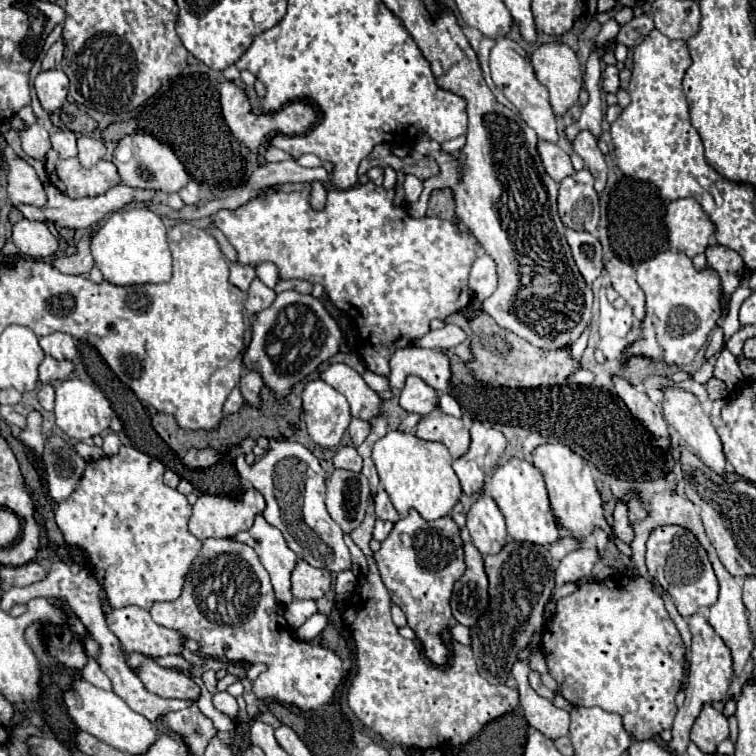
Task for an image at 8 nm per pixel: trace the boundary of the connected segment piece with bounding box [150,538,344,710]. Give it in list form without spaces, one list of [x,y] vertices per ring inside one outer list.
[[[230,538],[204,540],[186,576],[180,598],[156,602],[150,614],[156,624],[196,640],[202,656],[234,664],[268,664],[267,670],[252,683],[252,690],[260,700],[272,698],[294,704],[300,710],[314,710],[332,700],[344,676],[342,660],[332,650],[292,638],[284,610],[282,606],[278,608],[274,598],[266,568],[252,548],[236,544]]]

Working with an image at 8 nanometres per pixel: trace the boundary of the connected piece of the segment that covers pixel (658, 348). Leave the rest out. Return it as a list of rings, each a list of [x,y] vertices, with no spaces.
[[[668,250],[640,264],[638,284],[646,294],[646,316],[638,324],[636,346],[628,346],[620,362],[626,364],[632,356],[642,356],[668,366],[690,364],[722,316],[720,278],[710,268],[696,272],[688,256]]]

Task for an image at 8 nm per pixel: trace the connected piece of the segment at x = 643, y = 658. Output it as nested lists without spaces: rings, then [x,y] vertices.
[[[614,576],[614,578],[606,578],[602,582],[586,582],[582,584],[574,594],[564,596],[558,600],[556,606],[556,616],[552,616],[552,620],[544,626],[542,630],[542,654],[548,662],[550,674],[554,676],[554,680],[558,682],[558,690],[562,692],[562,696],[572,704],[572,706],[600,706],[606,712],[616,712],[622,716],[624,728],[626,732],[634,738],[634,740],[650,740],[654,736],[658,736],[662,730],[672,728],[672,720],[676,714],[676,704],[674,704],[674,696],[676,692],[682,688],[682,678],[684,678],[684,660],[686,660],[686,648],[684,642],[680,638],[680,632],[676,628],[676,624],[672,622],[672,618],[668,616],[662,598],[652,590],[652,584],[646,578],[626,578],[626,576]]]

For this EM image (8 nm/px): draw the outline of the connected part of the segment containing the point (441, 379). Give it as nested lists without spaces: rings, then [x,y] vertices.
[[[416,346],[398,348],[390,356],[390,376],[388,376],[390,386],[402,388],[406,376],[410,374],[420,376],[436,392],[448,390],[450,364],[440,350],[424,350]]]

